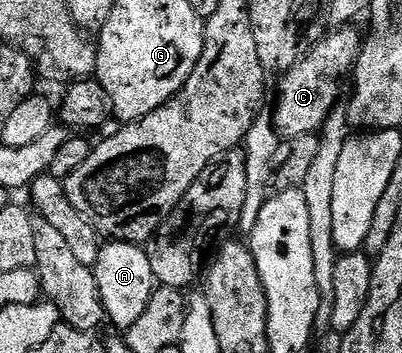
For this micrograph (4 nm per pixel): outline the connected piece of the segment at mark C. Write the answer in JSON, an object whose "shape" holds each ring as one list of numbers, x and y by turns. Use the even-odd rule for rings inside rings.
{"shape":[[347,24,337,27,324,37,307,55,294,62,293,68,277,79,278,99,274,102,274,126,283,139,299,138,321,129,335,107,342,78,351,73,354,62,361,54,362,34]]}

